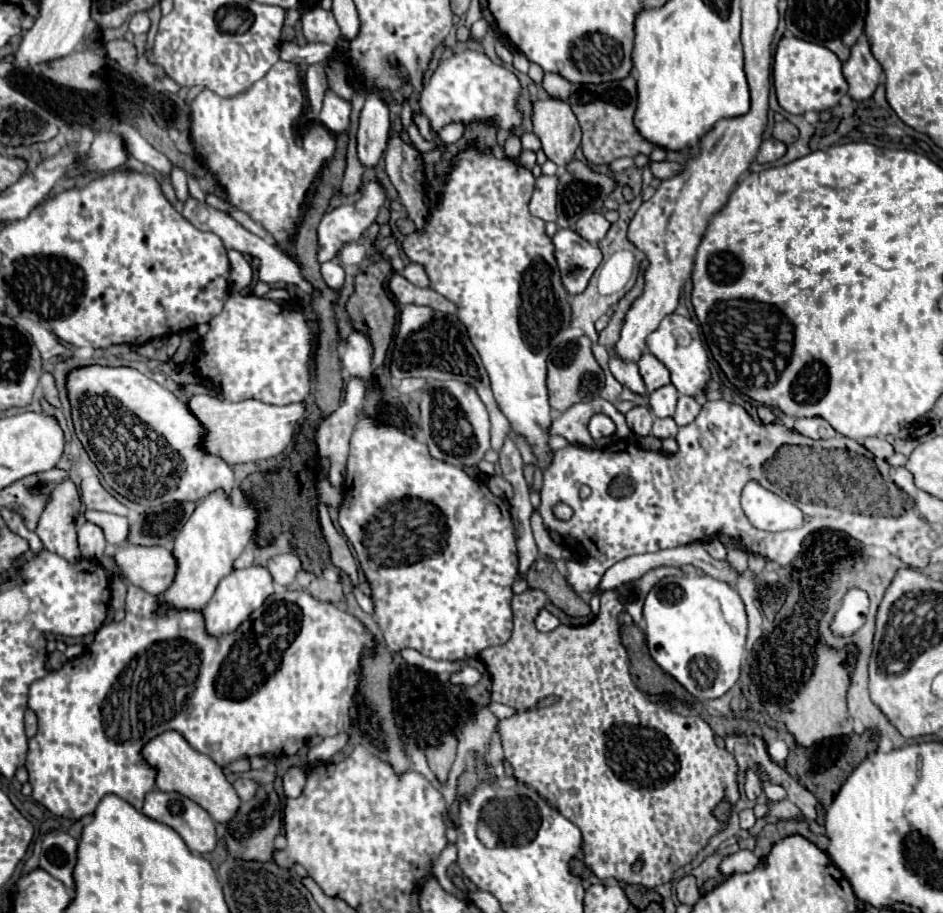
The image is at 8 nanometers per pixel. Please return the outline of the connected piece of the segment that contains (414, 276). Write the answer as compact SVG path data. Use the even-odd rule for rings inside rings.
M407 264L407 268L401 272L409 282L413 282L419 288L429 288L429 280L427 280L427 272L421 264Z

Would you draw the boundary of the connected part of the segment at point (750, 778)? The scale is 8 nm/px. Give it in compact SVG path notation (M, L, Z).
M749 770L749 772L747 772L747 784L745 784L745 794L747 794L747 798L749 798L749 800L755 800L761 792L763 792L763 790L761 790L761 786L759 786L759 782L757 782L757 776Z

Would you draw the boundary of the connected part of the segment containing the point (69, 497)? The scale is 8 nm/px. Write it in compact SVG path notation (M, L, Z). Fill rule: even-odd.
M71 480L57 486L51 494L47 508L41 514L35 534L41 538L45 550L63 556L67 562L77 562L77 516L81 510L81 498Z

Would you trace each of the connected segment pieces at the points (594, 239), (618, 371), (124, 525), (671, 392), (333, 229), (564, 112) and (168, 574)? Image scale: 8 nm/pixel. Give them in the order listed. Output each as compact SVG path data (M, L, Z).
M585 214L577 220L577 234L583 236L591 244L599 244L605 234L609 232L609 222L603 218L603 214Z
M611 358L609 368L611 368L611 372L613 372L613 376L617 378L619 384L627 386L631 392L635 392L639 396L647 396L647 390L645 390L645 384L643 384L643 378L639 374L637 364L623 362L619 358Z
M87 510L85 518L103 528L105 540L109 546L127 544L127 532L129 532L129 520L127 518L117 516L117 514L107 514L107 512L95 512L95 510Z
M667 384L653 394L649 394L649 406L655 416L659 418L671 418L675 414L675 404L677 404L677 390L673 384Z
M375 178L375 180L363 182L363 194L361 194L361 198L355 204L343 205L326 213L317 229L319 238L319 260L321 262L333 260L337 256L337 252L341 250L343 244L349 244L349 242L359 240L361 234L375 222L375 218L379 214L379 208L383 208L385 202L387 202L387 190Z
M547 98L533 106L533 132L543 144L543 152L557 166L573 160L581 144L581 126L563 100Z
M127 544L115 550L115 562L127 582L137 584L149 594L163 594L175 580L175 556L169 548L139 548Z

